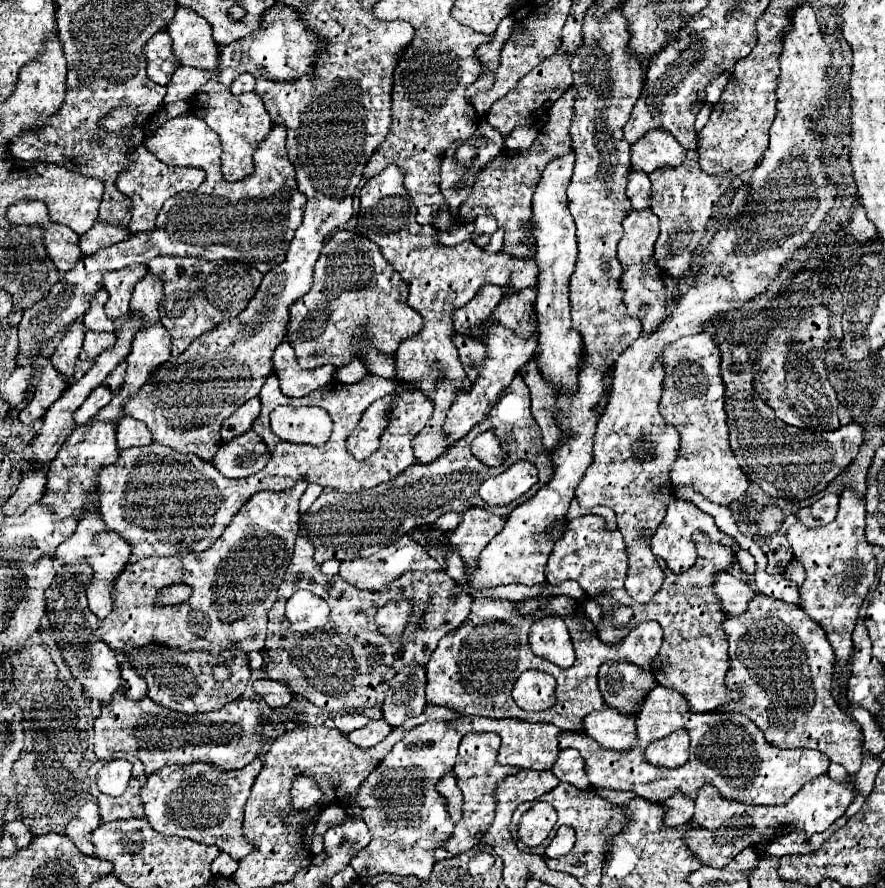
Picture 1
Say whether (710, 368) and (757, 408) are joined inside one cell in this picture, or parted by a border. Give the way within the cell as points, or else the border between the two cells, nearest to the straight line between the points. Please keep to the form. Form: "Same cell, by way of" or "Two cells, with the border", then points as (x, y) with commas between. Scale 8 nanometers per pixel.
Two cells, with the border (713, 337), (713, 341), (717, 344), (717, 349), (721, 355), (721, 377), (725, 386), (724, 402), (727, 412), (730, 446), (740, 468), (747, 476)

